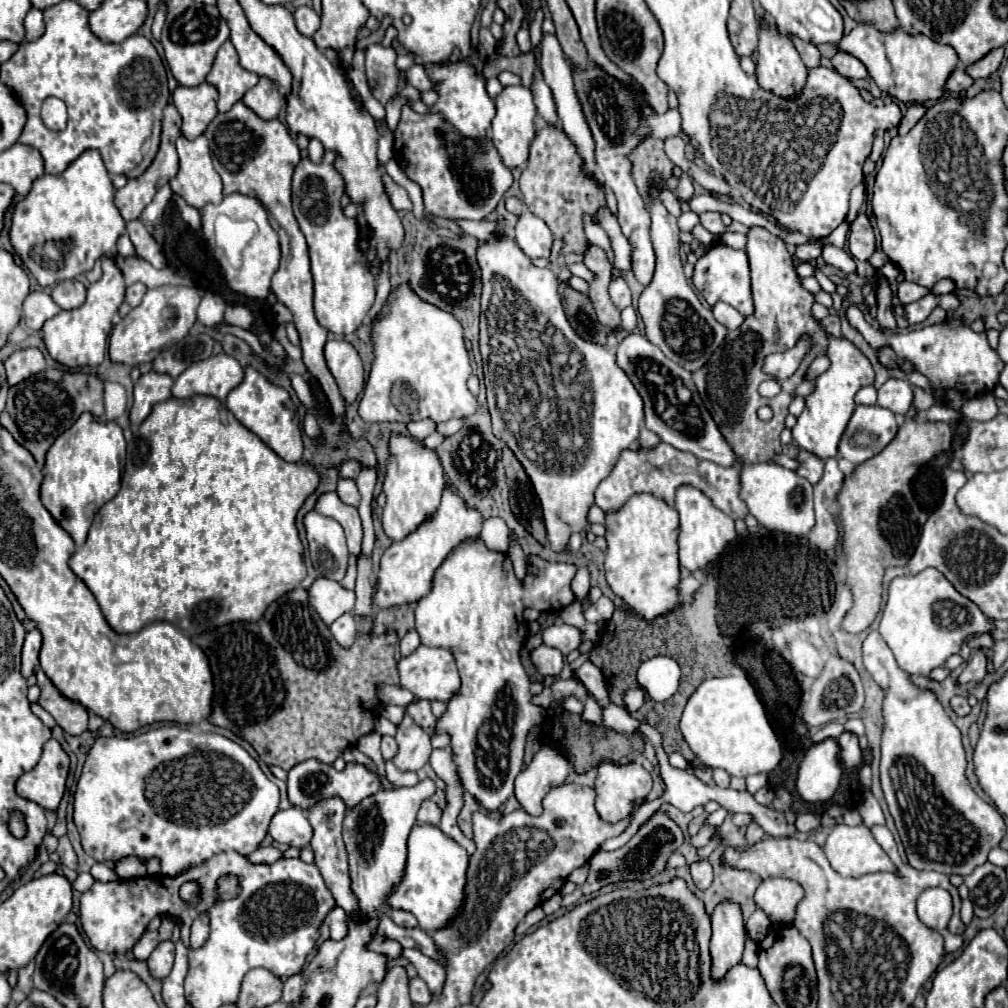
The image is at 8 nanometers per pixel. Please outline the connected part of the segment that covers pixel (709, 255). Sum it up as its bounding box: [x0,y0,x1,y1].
[692,243,754,317]

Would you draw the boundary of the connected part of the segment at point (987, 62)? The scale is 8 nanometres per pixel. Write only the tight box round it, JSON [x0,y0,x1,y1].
[966,47,1004,79]

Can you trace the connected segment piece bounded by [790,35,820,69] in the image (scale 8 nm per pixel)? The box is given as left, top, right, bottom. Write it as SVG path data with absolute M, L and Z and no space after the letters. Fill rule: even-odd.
M790 35L790 39L792 39L796 51L800 53L802 61L804 61L804 65L806 65L808 69L820 67L820 51L818 51L818 47L816 47L814 43L804 43L802 39L796 39L794 35Z

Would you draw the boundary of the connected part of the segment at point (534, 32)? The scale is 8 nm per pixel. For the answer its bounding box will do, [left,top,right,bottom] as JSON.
[530,9,544,45]

